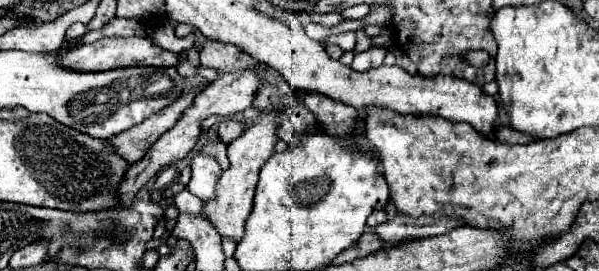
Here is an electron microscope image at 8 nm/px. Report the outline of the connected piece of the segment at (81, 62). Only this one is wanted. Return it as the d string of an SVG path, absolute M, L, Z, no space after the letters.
M132 36L132 38L100 38L92 44L82 44L66 54L60 56L62 64L74 70L86 70L86 72L100 72L100 70L112 70L112 68L124 68L124 66L158 66L158 68L170 68L178 64L178 54L168 52L160 46L156 46L148 36Z

